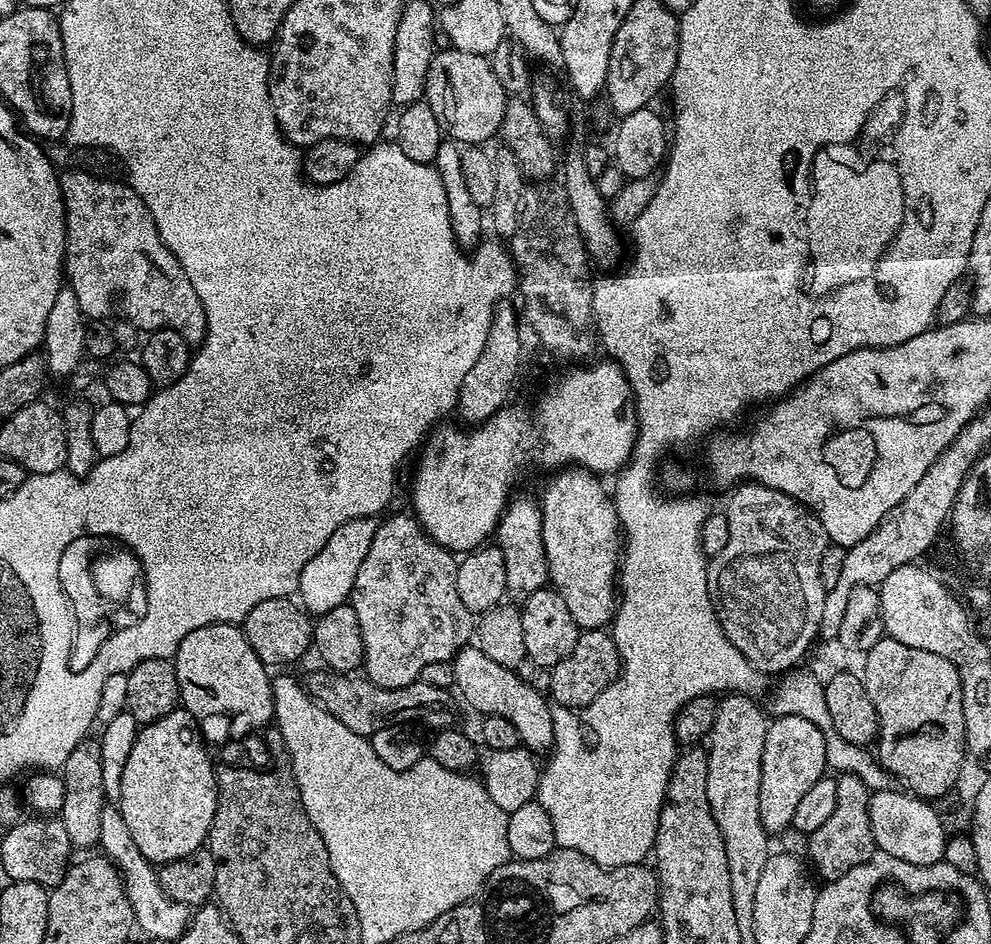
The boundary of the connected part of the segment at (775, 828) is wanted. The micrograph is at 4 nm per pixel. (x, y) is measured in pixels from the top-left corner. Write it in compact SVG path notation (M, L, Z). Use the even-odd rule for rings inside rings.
M781 714L768 726L768 737L762 758L762 782L760 783L760 817L762 826L770 834L779 834L792 827L794 809L798 802L814 786L825 779L826 738L824 731L806 718Z

